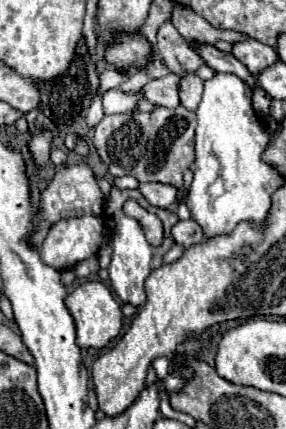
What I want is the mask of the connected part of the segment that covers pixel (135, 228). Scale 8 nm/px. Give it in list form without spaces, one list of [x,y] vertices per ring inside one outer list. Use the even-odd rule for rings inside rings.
[[[112,186],[112,192],[108,196],[108,202],[106,202],[106,208],[104,208],[104,224],[106,228],[110,230],[112,234],[112,262],[110,262],[110,268],[108,268],[108,274],[110,274],[110,282],[112,282],[112,288],[116,292],[116,296],[122,300],[122,302],[128,302],[132,306],[142,306],[146,302],[146,292],[144,292],[144,280],[148,278],[148,274],[162,264],[162,258],[164,254],[174,246],[174,240],[170,236],[170,230],[172,226],[178,222],[178,216],[176,212],[170,212],[170,210],[164,210],[164,208],[156,208],[156,206],[150,206],[148,200],[142,196],[140,190],[120,190],[118,186]],[[128,198],[134,198],[138,200],[140,206],[144,206],[148,212],[156,214],[162,222],[164,222],[164,244],[154,248],[148,244],[148,240],[144,238],[144,232],[142,232],[142,226],[138,220],[126,216],[122,212],[122,204],[128,200]]]

